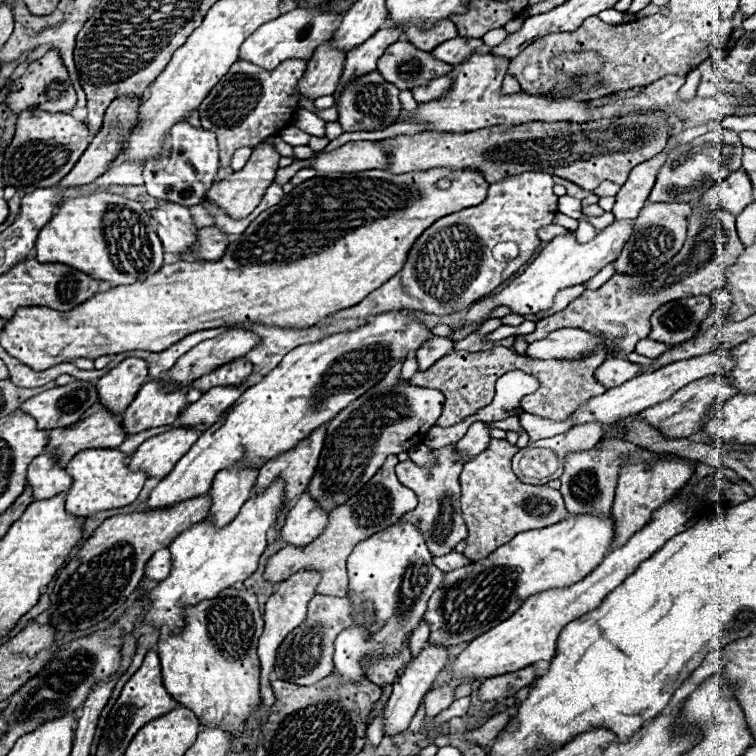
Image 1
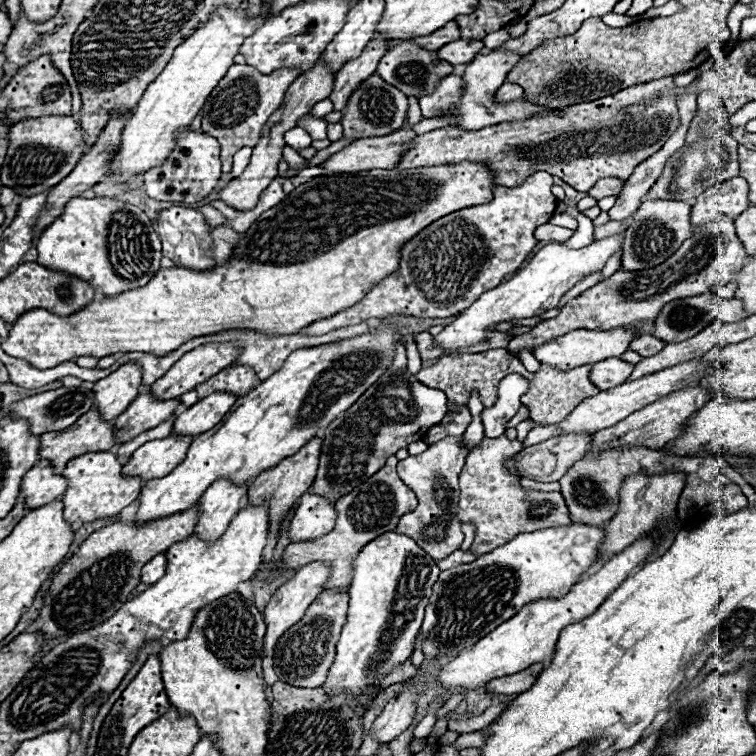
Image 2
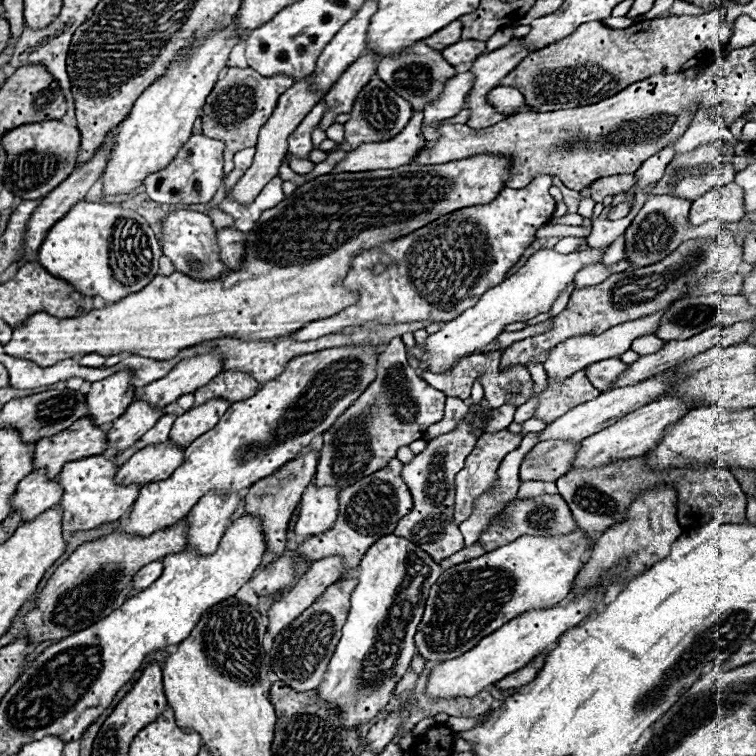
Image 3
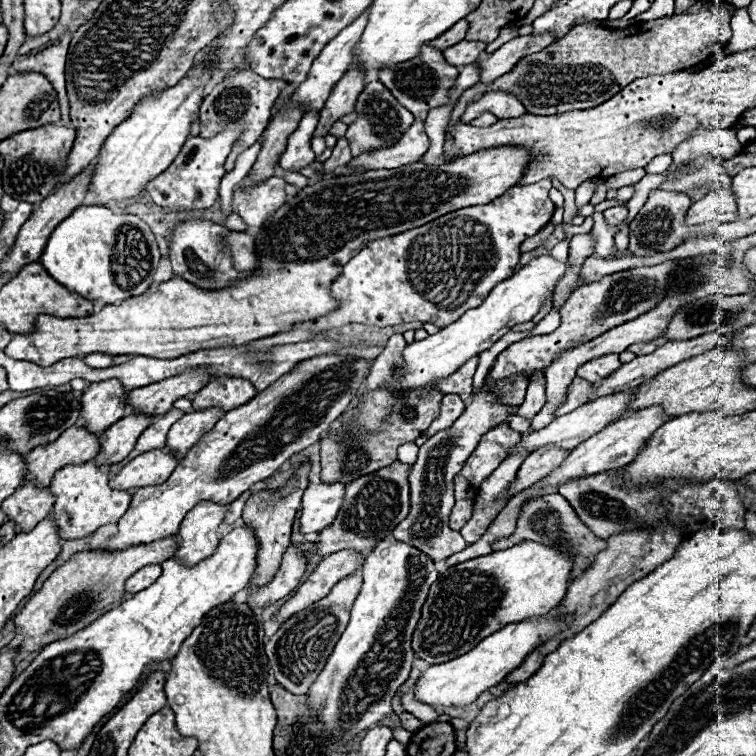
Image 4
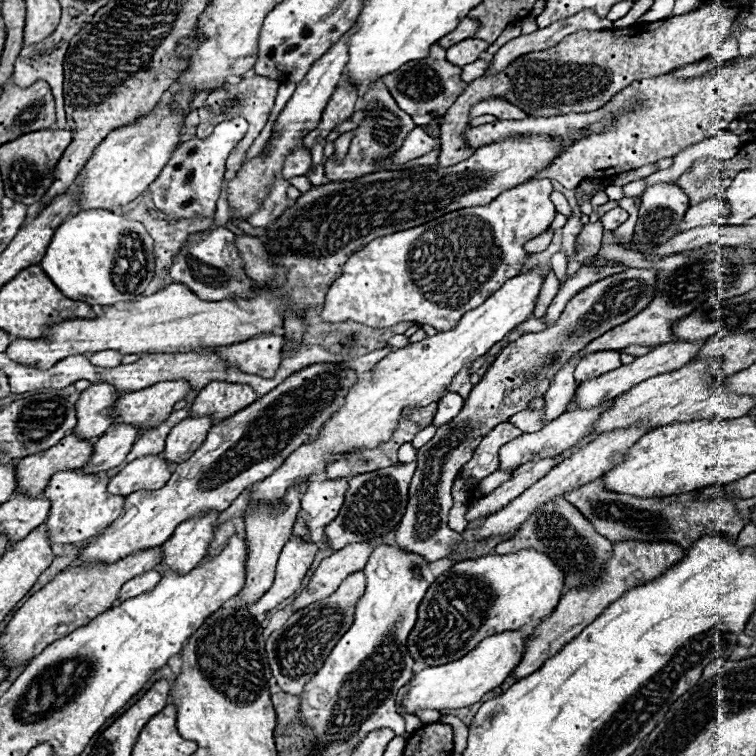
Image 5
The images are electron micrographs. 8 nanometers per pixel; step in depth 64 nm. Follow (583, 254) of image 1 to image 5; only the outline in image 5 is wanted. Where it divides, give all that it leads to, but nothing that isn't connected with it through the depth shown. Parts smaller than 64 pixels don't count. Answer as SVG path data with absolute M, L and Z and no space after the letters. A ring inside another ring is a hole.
M536 266L504 282L502 288L496 290L482 306L468 310L452 330L438 332L436 336L428 336L422 342L414 342L406 348L390 352L374 366L370 376L364 374L358 380L358 384L348 392L346 404L332 416L332 420L324 424L316 440L300 446L272 476L258 482L256 490L250 494L248 504L258 500L280 500L296 480L306 482L312 472L324 472L326 464L336 460L340 454L356 448L374 448L386 442L392 436L392 430L396 428L398 418L406 406L428 406L430 402L440 400L446 392L446 386L466 364L484 356L512 328L528 320L534 314L540 288L542 270Z

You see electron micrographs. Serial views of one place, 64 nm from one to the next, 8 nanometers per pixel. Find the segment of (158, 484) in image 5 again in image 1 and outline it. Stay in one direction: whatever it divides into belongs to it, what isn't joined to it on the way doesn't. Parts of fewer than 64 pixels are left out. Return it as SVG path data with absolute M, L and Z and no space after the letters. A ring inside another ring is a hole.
M170 428L158 436L152 436L140 444L132 454L130 468L144 470L148 476L164 478L188 452L188 448L200 438L200 430L194 428Z

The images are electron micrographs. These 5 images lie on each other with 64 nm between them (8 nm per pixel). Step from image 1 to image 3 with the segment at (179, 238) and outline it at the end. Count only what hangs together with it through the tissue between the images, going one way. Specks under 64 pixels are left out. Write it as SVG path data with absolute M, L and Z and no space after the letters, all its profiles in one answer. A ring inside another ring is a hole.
M174 210L162 220L162 252L168 256L178 272L184 272L192 278L212 280L222 276L228 268L220 262L216 228L212 226L210 216L194 210Z

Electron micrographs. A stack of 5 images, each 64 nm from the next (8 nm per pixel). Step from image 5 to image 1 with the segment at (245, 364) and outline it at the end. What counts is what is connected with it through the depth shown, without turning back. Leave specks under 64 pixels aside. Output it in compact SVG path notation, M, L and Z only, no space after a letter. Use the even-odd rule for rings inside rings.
M522 172L518 176L508 176L500 182L490 184L488 196L482 204L454 212L452 216L444 216L436 224L432 224L412 246L408 252L406 266L386 280L380 288L370 292L360 304L350 306L346 310L336 312L332 318L368 318L380 312L396 310L396 308L412 308L428 314L452 314L468 308L472 302L492 294L502 282L506 282L512 274L520 270L520 266L536 252L540 246L538 230L542 226L552 224L558 212L558 196L554 194L554 180L550 174L542 172Z

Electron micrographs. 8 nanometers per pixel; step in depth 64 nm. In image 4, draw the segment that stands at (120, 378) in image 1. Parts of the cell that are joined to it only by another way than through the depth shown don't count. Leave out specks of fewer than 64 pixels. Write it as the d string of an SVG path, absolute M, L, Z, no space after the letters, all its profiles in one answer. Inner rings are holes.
M120 380L92 382L82 394L82 418L90 432L104 432L112 422L124 416L126 390Z

